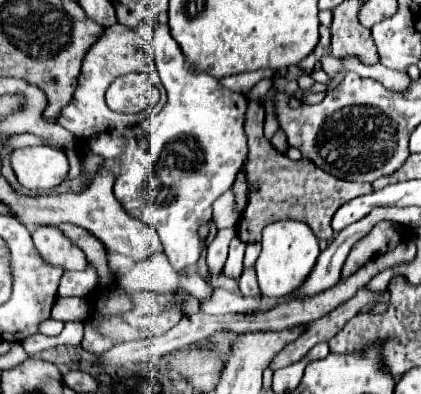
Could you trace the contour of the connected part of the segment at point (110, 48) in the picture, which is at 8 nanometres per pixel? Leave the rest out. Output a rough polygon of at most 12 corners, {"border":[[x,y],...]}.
{"border":[[103,29],[83,59],[79,85],[59,125],[83,141],[137,125],[109,111],[105,91],[119,75],[157,77],[139,33]]}

